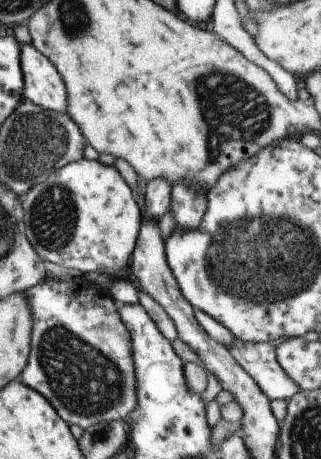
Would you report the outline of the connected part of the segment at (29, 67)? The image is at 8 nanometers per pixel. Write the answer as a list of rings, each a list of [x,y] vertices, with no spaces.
[[[19,43],[19,61],[23,77],[23,100],[47,111],[66,113],[65,86],[51,61],[31,43]]]

